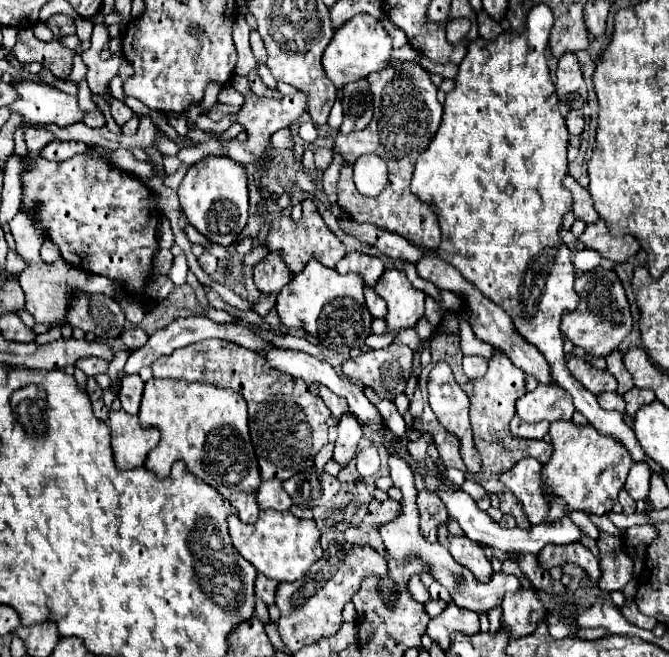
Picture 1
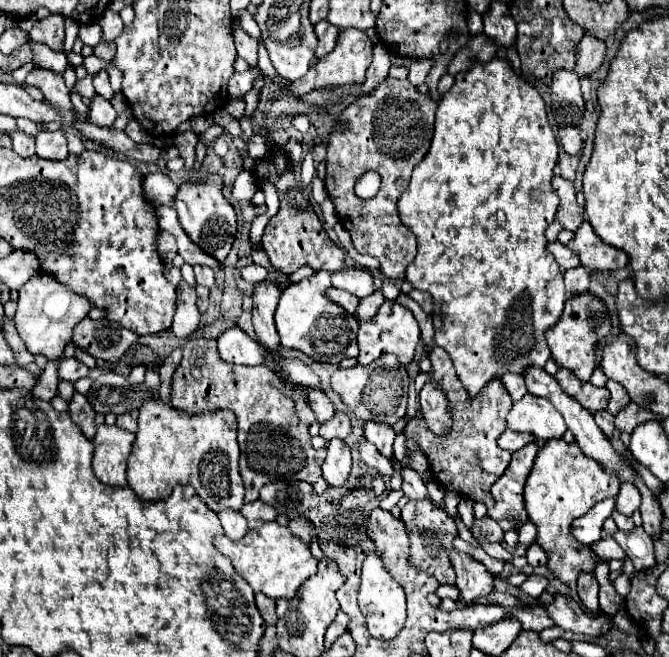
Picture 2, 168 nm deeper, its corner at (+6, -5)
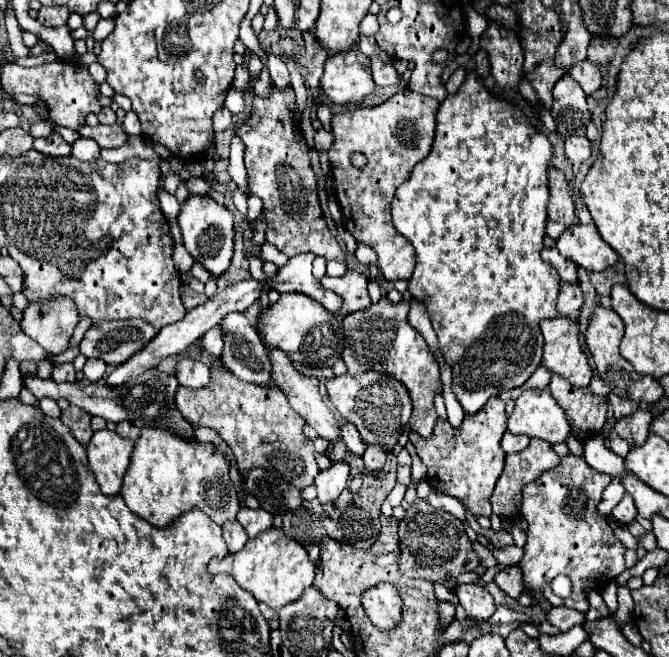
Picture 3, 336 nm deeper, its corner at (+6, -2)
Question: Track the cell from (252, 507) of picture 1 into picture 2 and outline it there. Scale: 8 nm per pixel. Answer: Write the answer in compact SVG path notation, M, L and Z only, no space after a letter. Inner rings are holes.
M222 510L220 514L220 522L224 528L224 534L232 540L238 542L240 538L244 538L244 534L248 532L248 522L244 520L244 516L236 510Z

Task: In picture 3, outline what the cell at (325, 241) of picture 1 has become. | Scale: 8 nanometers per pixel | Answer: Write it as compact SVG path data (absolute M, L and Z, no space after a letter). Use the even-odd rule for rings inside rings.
M272 89L270 99L254 97L254 113L252 117L234 129L244 145L244 163L248 171L248 187L250 195L258 195L264 203L266 215L266 241L276 245L278 251L288 257L300 253L314 253L328 261L346 263L346 255L330 229L326 227L318 195L316 195L316 177L310 167L308 147L294 141L292 123L294 121L294 91L278 91Z

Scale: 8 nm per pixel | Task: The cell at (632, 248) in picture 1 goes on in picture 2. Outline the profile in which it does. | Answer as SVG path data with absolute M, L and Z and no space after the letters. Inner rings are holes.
M582 222L582 226L574 232L574 238L568 242L568 248L588 270L620 270L628 264L628 254L620 248L604 244L594 234L590 222Z

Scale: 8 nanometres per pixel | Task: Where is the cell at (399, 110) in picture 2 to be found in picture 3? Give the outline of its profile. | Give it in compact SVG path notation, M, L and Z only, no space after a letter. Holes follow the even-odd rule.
M398 91L388 101L374 107L354 107L332 117L334 143L328 151L334 195L342 209L342 225L358 243L372 247L378 255L378 269L388 281L410 279L416 263L414 247L392 225L390 203L398 185L402 185L414 165L422 161L434 139L436 111L440 103L416 91ZM362 153L366 165L362 169L352 165L352 155Z

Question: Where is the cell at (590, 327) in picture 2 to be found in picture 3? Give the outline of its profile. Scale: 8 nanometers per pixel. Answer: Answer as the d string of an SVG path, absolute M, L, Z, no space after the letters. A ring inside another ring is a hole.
M554 317L540 321L544 335L544 357L542 365L570 379L576 387L588 387L592 379L592 369L588 357L580 347L580 323L572 317Z

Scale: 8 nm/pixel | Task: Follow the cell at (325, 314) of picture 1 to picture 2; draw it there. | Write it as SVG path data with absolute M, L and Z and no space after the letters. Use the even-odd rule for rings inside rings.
M318 270L312 278L304 278L282 290L278 308L276 308L276 328L284 348L294 348L314 362L338 364L342 358L358 356L358 320L354 314L348 314L338 304L330 302L324 296L324 290L330 288L330 274Z

